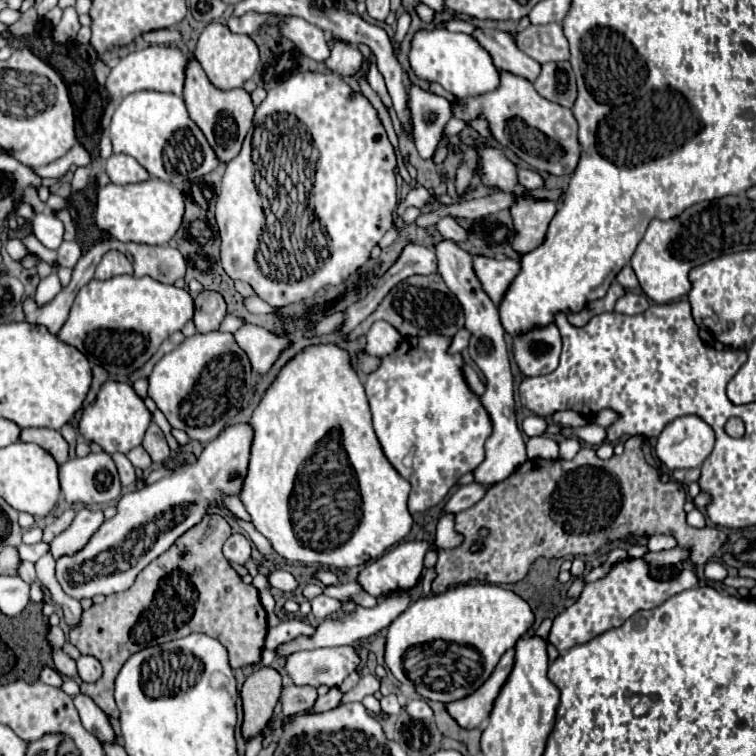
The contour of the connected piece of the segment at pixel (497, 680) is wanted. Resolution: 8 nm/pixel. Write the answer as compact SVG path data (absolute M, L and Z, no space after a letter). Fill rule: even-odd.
M509 649L499 665L495 667L493 675L485 681L485 685L481 685L481 689L477 689L473 695L461 699L461 701L455 701L455 703L449 703L447 705L447 711L449 715L465 729L475 729L481 725L481 721L491 713L493 709L493 703L501 691L501 687L505 685L511 669L513 669L513 661L515 661L515 649Z

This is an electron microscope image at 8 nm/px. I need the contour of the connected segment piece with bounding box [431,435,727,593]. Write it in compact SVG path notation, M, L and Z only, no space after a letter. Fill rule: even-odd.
M633 435L625 441L625 451L621 457L613 455L611 459L599 459L591 447L583 447L573 459L531 459L525 461L515 469L511 477L505 481L493 485L485 497L475 503L471 509L461 511L455 515L455 529L465 537L463 545L457 549L445 551L439 549L439 559L435 565L437 577L431 583L433 593L443 593L449 587L465 585L471 581L481 583L495 583L495 585L507 585L521 581L531 563L537 557L547 559L559 559L559 557L577 557L577 555L593 555L603 545L617 541L617 539L629 539L629 537L651 537L651 535L673 535L677 539L677 545L681 549L689 551L689 559L693 565L705 565L717 549L725 543L727 535L717 527L703 527L695 529L685 523L685 511L683 511L683 495L685 489L679 483L661 483L659 473L645 461L643 457L643 445L645 437ZM561 481L561 495L553 495L557 483ZM487 527L489 535L485 539L479 539L479 529ZM473 543L483 543L481 551L471 551Z

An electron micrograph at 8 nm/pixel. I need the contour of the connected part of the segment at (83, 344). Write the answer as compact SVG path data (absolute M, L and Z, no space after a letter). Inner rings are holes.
M119 275L107 281L89 281L71 307L59 339L77 347L91 365L107 369L115 381L127 381L127 375L139 369L159 345L193 317L193 299L185 289L159 283L151 277Z

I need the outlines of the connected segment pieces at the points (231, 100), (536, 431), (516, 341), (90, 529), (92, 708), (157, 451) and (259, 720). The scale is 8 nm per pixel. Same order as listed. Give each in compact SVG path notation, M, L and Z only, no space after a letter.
M189 57L189 65L185 67L185 87L183 87L183 99L189 111L189 117L199 125L199 129L205 133L207 141L211 143L211 147L215 149L217 157L227 163L231 161L239 151L241 151L241 143L247 135L247 131L251 129L251 121L253 121L253 113L255 107L251 103L251 97L245 89L229 89L229 91L221 91L217 89L207 77L205 71L201 69L199 61L195 57Z
M529 415L529 417L525 417L525 419L521 421L521 429L525 431L527 437L543 435L543 433L545 433L545 427L547 427L547 423L545 423L545 419L539 417L539 415Z
M555 323L513 337L513 357L523 375L547 375L557 369L561 335Z
M79 509L75 521L65 529L61 535L57 535L51 541L51 555L59 557L63 553L75 553L79 551L89 537L97 531L97 527L103 523L103 513L93 509Z
M87 695L75 697L75 707L79 711L83 727L89 733L93 733L101 743L115 743L117 741L117 735L109 723L107 715L93 703L91 697L87 697Z
M155 423L149 425L149 429L143 437L143 449L151 455L151 459L155 463L163 463L169 457L169 445L165 441L165 435Z
M261 667L251 673L241 689L243 699L243 735L251 739L271 719L281 693L281 675L273 667Z

